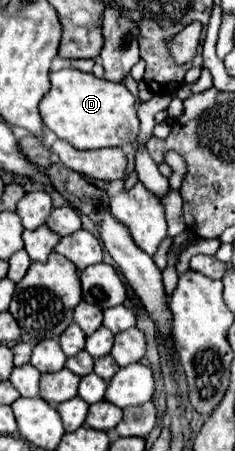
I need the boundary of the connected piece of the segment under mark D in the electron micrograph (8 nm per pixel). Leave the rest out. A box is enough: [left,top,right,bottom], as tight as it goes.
[39,68,139,150]

